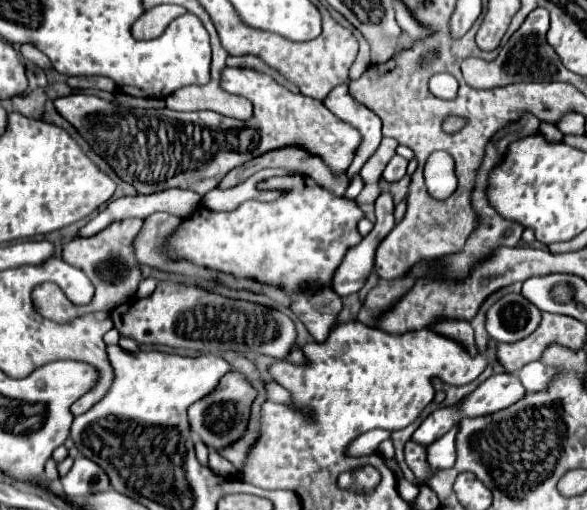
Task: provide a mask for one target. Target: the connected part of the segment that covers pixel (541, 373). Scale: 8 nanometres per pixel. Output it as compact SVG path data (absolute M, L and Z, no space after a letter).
M532 361L518 371L518 377L522 377L522 385L526 387L528 393L542 391L548 385L548 379L552 379L554 375L556 375L556 369L546 367L540 361Z

